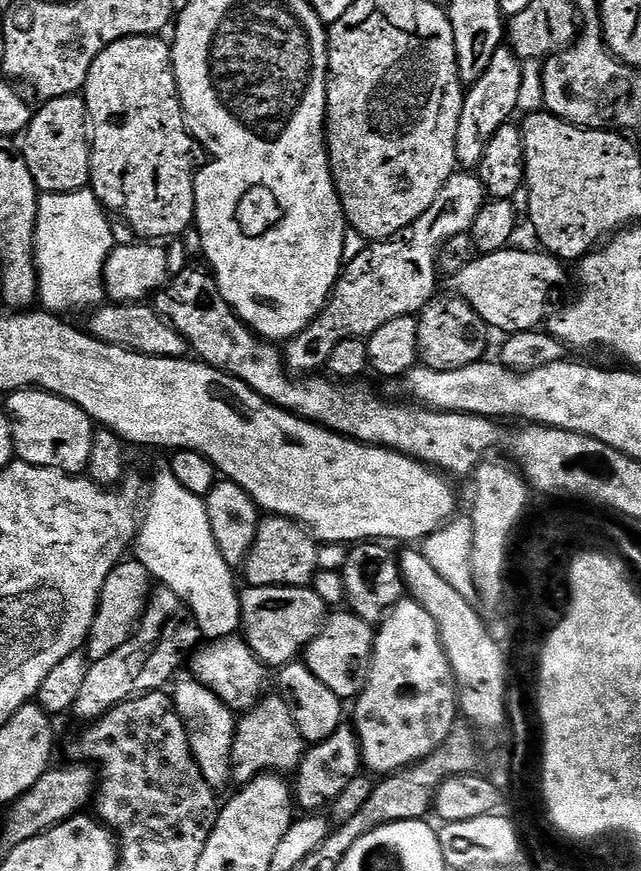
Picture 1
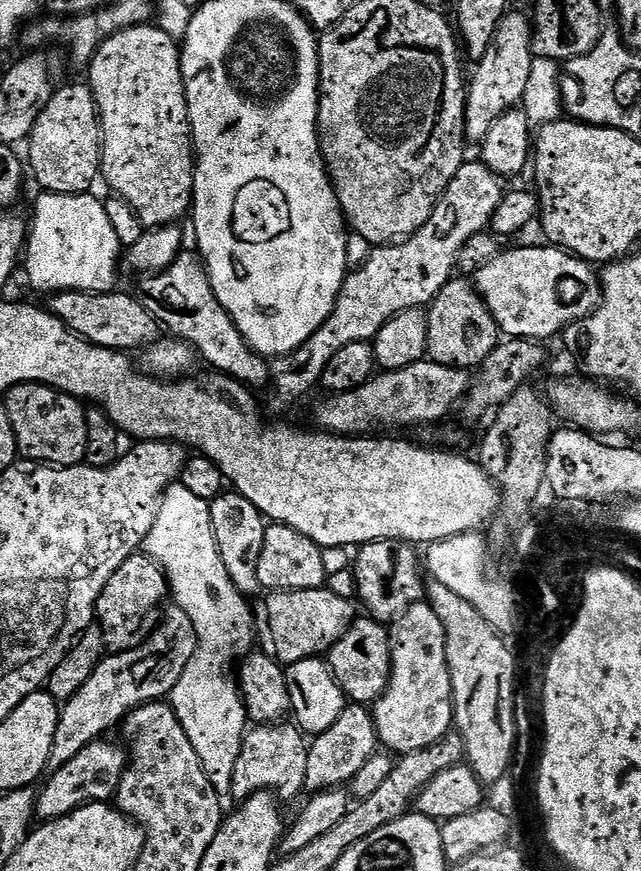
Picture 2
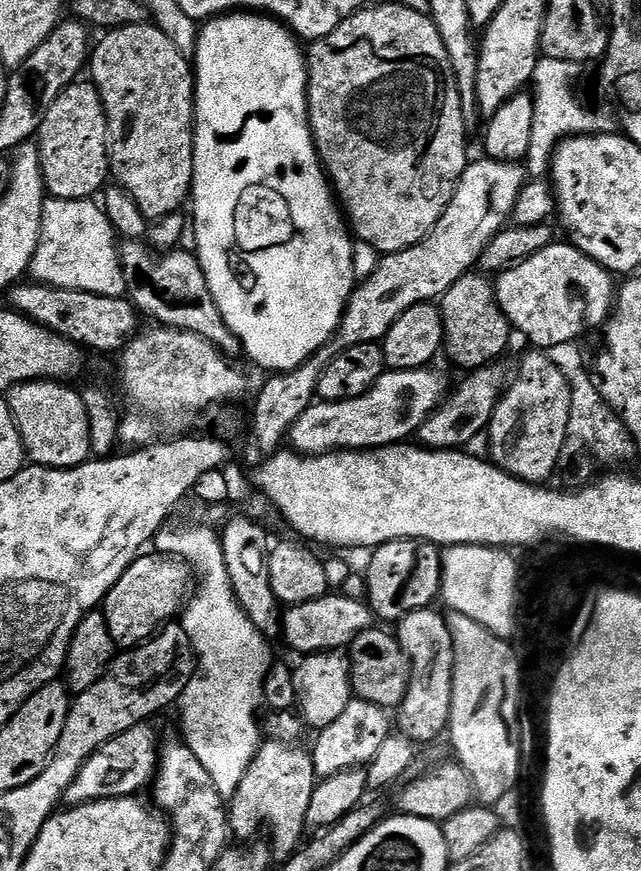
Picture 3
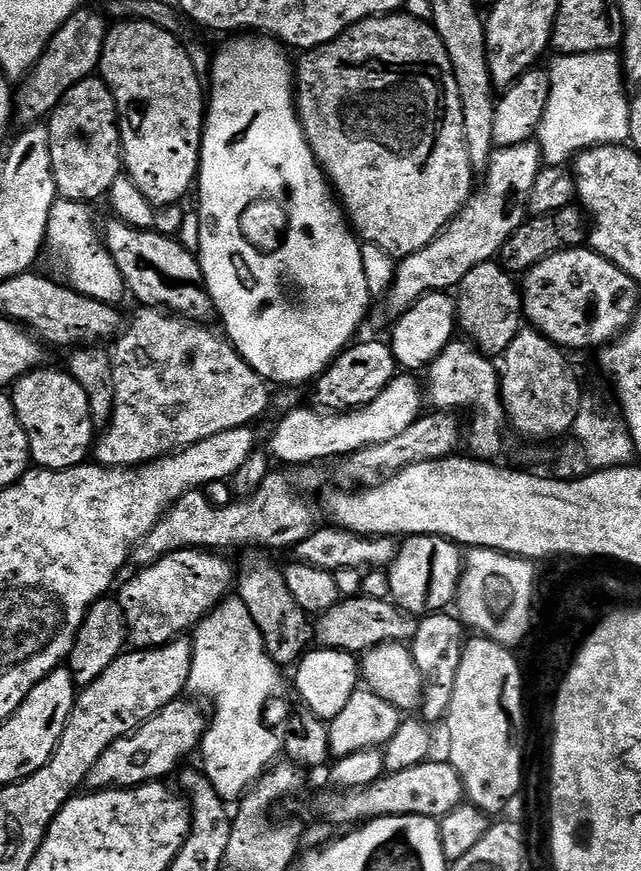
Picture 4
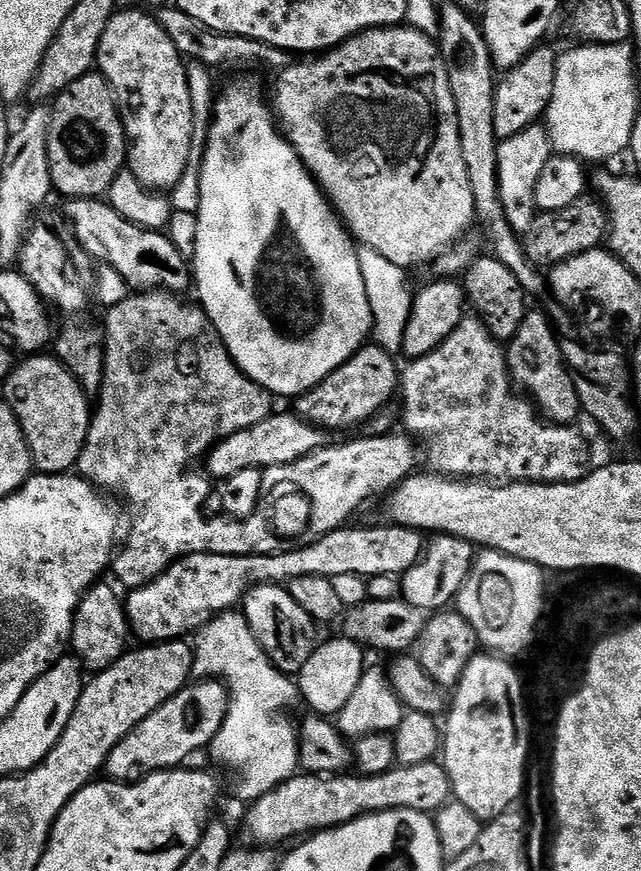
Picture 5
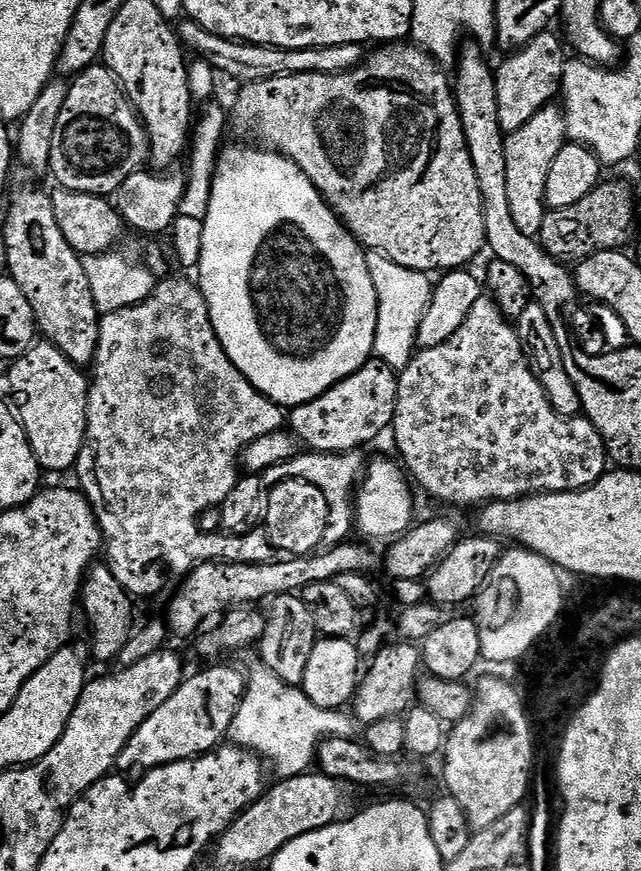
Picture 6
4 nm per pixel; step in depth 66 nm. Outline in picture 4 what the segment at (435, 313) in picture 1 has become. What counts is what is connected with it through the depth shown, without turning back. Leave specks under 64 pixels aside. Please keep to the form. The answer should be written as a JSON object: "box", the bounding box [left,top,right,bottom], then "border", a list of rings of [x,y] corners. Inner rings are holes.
{"box":[458,262,522,357],"border":[[[485,262],[474,266],[458,285],[458,328],[465,332],[489,357],[503,357],[504,351],[522,330],[522,300],[513,273],[500,262]]]}

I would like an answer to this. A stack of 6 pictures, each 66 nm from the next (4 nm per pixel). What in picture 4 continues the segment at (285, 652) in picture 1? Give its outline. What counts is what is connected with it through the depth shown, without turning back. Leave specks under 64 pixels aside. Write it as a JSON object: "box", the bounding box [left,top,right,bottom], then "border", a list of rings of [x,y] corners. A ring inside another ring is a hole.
{"box":[314,594,414,654],"border":[[[363,594],[357,600],[341,599],[331,608],[319,613],[314,624],[314,640],[322,648],[340,648],[344,652],[363,654],[375,644],[408,642],[414,636],[413,617],[403,613],[395,604],[372,594]]]}

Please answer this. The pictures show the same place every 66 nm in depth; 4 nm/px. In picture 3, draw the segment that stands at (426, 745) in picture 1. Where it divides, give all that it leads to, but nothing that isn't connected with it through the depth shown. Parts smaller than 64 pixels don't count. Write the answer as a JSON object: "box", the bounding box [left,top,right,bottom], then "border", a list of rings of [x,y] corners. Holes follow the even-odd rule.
{"box":[398,607,454,742],"border":[[[435,607],[419,608],[403,617],[402,643],[408,653],[408,693],[399,709],[398,728],[413,742],[443,737],[448,727],[452,705],[452,671],[454,670],[454,642],[448,629],[445,613],[435,612]]]}

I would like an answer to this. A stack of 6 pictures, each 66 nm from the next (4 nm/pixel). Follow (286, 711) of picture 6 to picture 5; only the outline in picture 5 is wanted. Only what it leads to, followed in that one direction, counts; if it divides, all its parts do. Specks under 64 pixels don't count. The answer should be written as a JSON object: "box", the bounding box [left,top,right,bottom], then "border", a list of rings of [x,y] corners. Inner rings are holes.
{"box":[190,610,301,802],"border":[[[229,610],[217,616],[199,629],[196,638],[196,657],[192,660],[192,668],[190,667],[191,675],[200,680],[221,681],[230,693],[228,713],[218,734],[212,739],[210,753],[212,752],[218,763],[233,768],[240,775],[240,781],[236,784],[237,798],[244,800],[243,802],[257,800],[259,796],[273,792],[278,784],[292,779],[300,768],[301,741],[298,739],[297,725],[295,728],[286,717],[280,716],[287,708],[301,703],[300,689],[294,683],[293,677],[285,676],[268,661],[268,656],[262,650],[258,638],[254,638],[243,611]]]}

